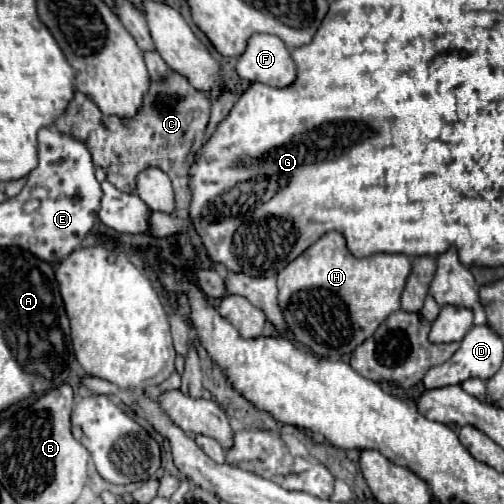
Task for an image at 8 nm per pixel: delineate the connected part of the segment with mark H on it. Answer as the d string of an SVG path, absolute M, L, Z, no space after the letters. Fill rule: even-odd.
M339 232L323 234L277 274L279 304L295 338L323 358L347 358L379 324L399 310L399 298L411 272L405 254L355 258Z

